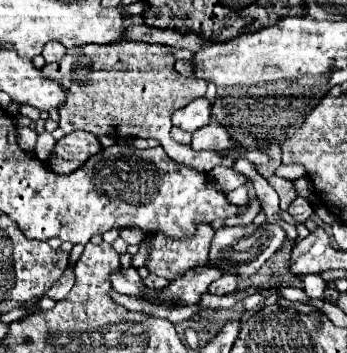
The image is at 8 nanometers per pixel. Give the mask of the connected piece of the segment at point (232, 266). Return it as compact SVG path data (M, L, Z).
M250 224L250 226L222 226L216 230L214 240L212 240L212 248L210 248L210 266L220 268L222 272L240 276L240 278L248 278L252 276L284 242L286 232L276 226L276 224Z

